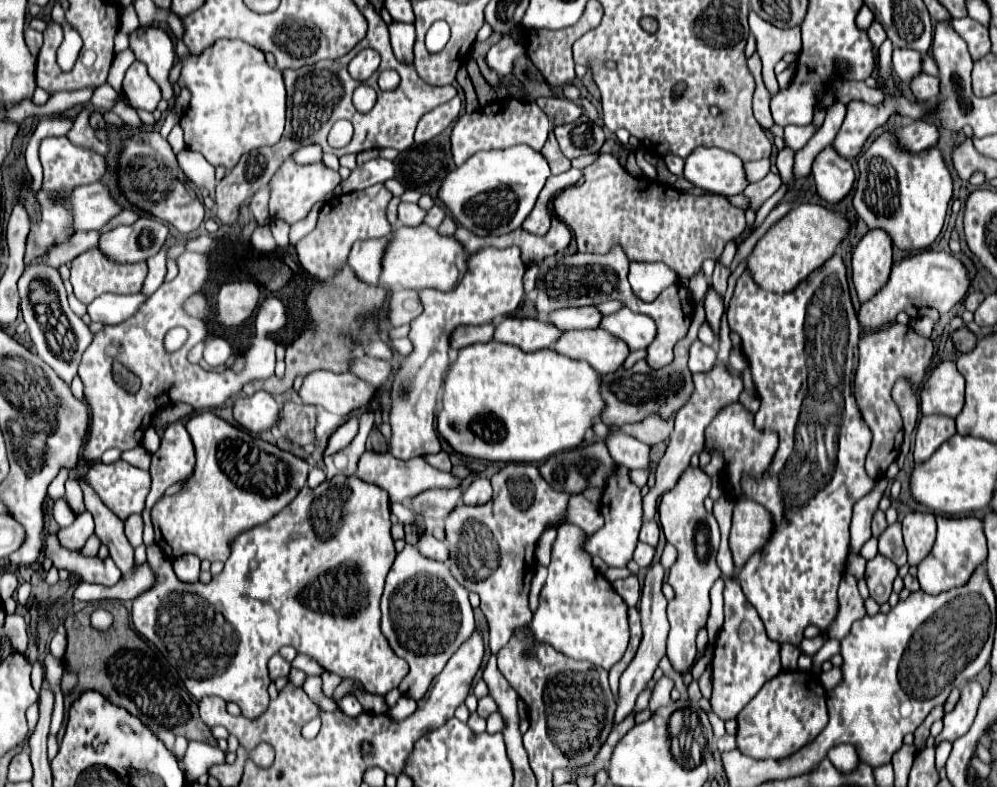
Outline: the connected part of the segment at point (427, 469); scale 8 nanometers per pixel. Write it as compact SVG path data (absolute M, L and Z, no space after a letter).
M367 451L367 453L361 455L357 475L359 475L359 479L375 483L389 493L391 512L404 525L416 524L416 519L412 516L412 510L406 510L411 503L411 497L415 497L415 493L423 493L423 491L435 489L435 487L447 487L447 489L449 487L461 487L461 483L463 483L461 477L431 467L423 457L401 461L401 459L395 459L393 455L387 455L387 453L381 455L381 453L373 453L373 451Z

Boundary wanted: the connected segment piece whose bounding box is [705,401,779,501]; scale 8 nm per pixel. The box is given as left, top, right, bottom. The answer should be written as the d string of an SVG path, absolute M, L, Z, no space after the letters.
M739 401L725 405L715 419L711 421L711 427L707 427L705 433L705 447L709 449L709 453L719 453L723 457L725 469L721 473L721 485L723 485L723 493L729 499L749 499L743 489L741 489L741 479L743 477L751 477L755 483L763 481L765 477L765 469L769 469L773 457L775 457L775 449L779 447L779 435L775 435L773 431L759 431L755 429L755 421L753 421L753 413L747 411Z

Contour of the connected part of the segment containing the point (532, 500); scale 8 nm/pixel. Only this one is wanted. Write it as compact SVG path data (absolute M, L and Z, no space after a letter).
M509 463L491 477L493 499L483 507L457 507L445 523L451 569L459 583L479 593L481 611L489 621L489 647L497 653L513 629L531 621L529 591L535 575L535 547L549 523L559 523L569 501L567 493L553 491L535 465Z

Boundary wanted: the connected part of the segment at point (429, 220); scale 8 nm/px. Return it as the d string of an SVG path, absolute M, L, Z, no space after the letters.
M435 205L433 209L429 209L429 213L427 213L427 217L425 217L423 223L427 223L427 225L431 225L431 227L437 229L443 219L445 219L445 209L443 209L443 205Z

